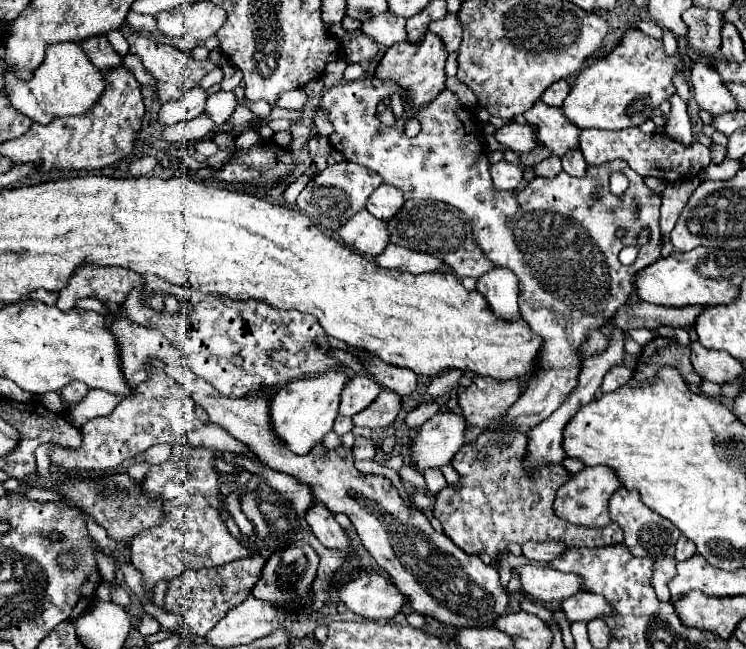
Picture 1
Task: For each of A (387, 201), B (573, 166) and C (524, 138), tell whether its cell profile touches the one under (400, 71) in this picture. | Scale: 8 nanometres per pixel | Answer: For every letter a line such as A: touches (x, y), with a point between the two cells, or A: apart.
A: apart
B: apart
C: apart

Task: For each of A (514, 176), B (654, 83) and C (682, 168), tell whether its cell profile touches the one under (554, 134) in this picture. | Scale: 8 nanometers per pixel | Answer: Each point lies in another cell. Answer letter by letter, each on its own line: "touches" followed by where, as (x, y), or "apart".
A: apart
B: touches (569, 119)
C: touches (579, 140)

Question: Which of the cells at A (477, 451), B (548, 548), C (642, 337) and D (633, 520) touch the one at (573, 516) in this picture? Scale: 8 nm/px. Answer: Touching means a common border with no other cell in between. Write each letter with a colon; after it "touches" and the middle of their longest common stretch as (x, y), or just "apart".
A: touches (568, 520)
B: apart
C: apart
D: touches (609, 501)

